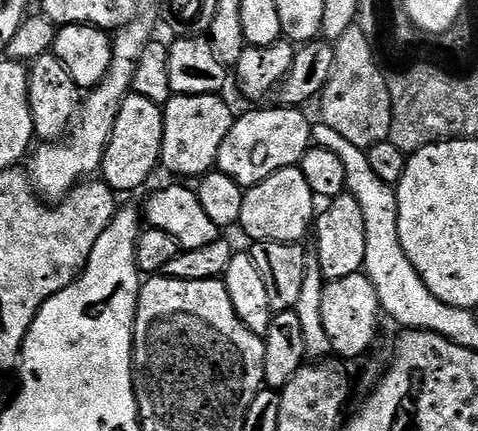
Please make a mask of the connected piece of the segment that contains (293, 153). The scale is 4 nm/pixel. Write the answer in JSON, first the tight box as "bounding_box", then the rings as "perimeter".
{"bounding_box":[216,107,311,190],"perimeter":[[[253,107],[253,110],[250,113],[245,113],[236,118],[233,122],[233,126],[231,127],[231,131],[227,131],[227,139],[223,139],[223,143],[219,147],[219,155],[217,156],[217,164],[216,168],[223,175],[227,175],[231,179],[235,179],[235,183],[239,183],[241,188],[246,190],[250,189],[253,185],[258,185],[259,183],[263,183],[263,179],[267,179],[267,175],[275,175],[275,171],[279,171],[280,169],[292,169],[294,167],[300,166],[302,164],[301,160],[305,157],[305,152],[308,149],[311,149],[311,121],[308,121],[307,118],[304,117],[302,110],[297,107],[276,107],[277,109],[257,109],[261,107]]]}

